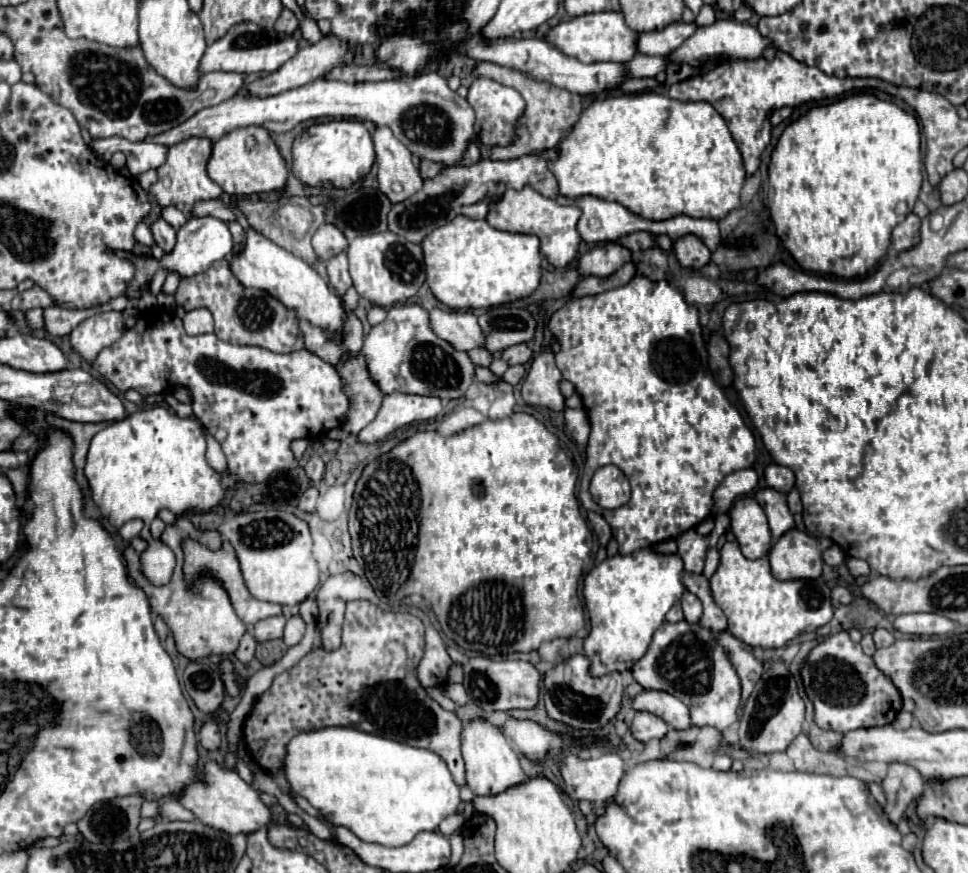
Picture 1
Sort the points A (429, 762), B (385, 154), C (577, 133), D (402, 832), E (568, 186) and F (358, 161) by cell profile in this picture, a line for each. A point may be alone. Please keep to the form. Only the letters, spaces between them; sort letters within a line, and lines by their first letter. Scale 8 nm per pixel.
A D
B
C E
F

